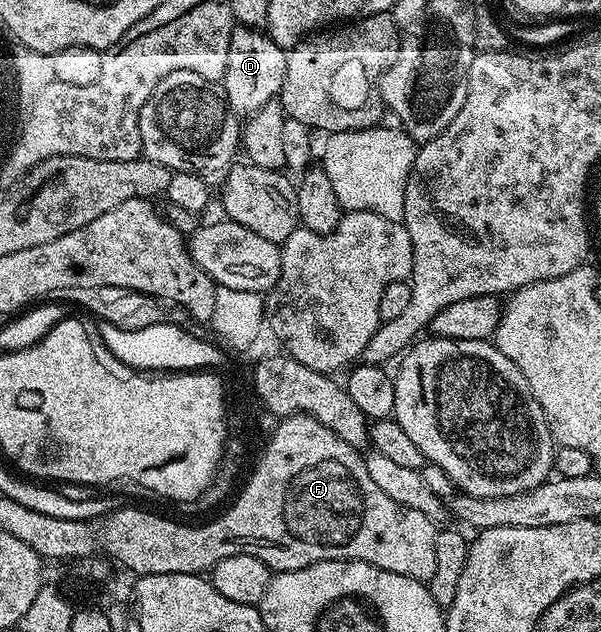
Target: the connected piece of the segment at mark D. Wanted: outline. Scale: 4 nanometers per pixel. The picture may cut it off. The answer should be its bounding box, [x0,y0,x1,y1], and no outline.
[220,24,287,119]

